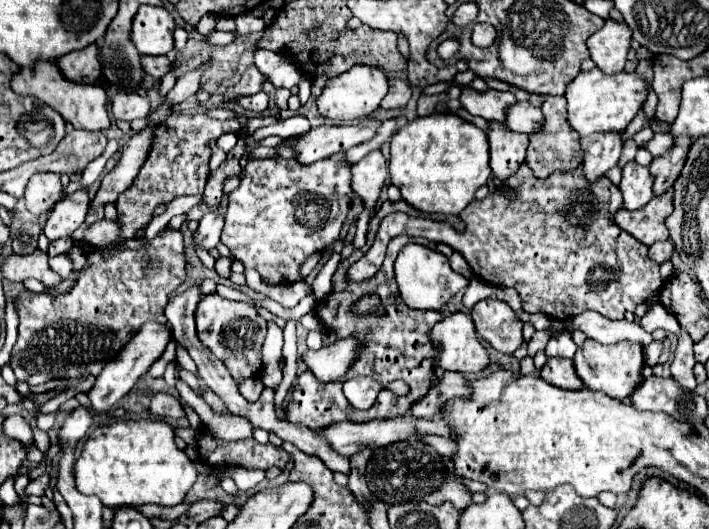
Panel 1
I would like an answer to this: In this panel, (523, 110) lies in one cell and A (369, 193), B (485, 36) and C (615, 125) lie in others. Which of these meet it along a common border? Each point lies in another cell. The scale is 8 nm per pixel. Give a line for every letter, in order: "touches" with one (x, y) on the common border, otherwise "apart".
A: apart
B: apart
C: apart

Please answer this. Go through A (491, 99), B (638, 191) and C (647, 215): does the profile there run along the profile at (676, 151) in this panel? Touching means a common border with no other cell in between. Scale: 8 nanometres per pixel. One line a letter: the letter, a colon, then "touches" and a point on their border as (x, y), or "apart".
A: apart
B: touches (654, 180)
C: touches (663, 194)

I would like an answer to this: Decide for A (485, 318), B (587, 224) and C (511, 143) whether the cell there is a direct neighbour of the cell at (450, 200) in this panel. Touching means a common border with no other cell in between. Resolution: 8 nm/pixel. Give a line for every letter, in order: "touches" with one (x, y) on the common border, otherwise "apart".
A: apart
B: touches (465, 206)
C: touches (488, 154)

